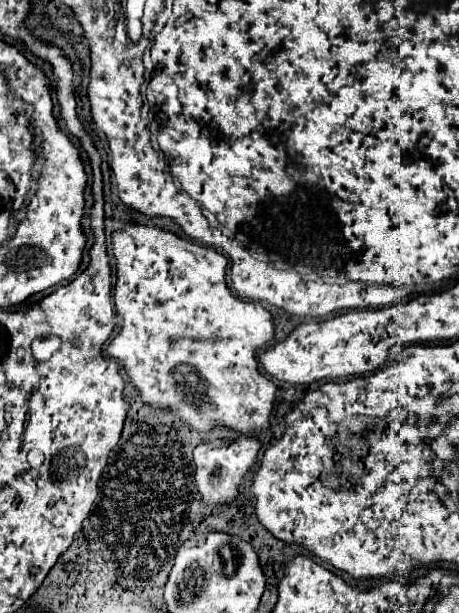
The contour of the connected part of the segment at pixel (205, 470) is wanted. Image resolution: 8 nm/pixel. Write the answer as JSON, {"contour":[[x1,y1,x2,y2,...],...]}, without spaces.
{"contour":[[240,435,236,439,216,439,216,441,206,441,200,443,194,449,194,465,196,465,196,487,202,495,202,499,208,505,224,505,236,499,238,495,238,487,242,477,246,475,246,471,254,465,256,455,260,451,262,443,258,437,248,437,248,435]]}

